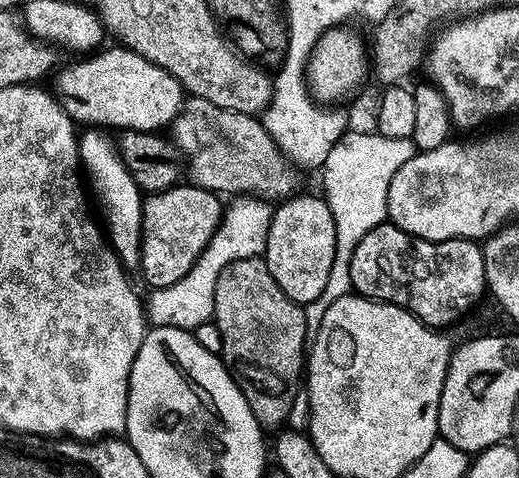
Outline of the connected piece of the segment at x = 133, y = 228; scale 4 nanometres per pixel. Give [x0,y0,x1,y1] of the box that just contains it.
[79,127,143,270]

